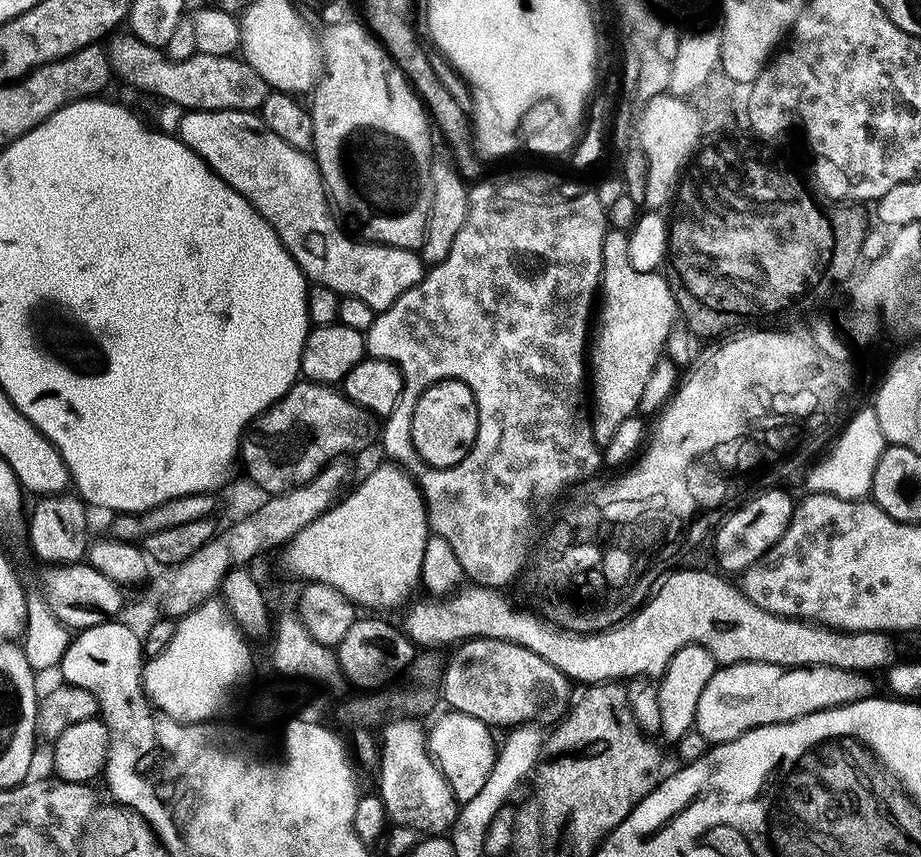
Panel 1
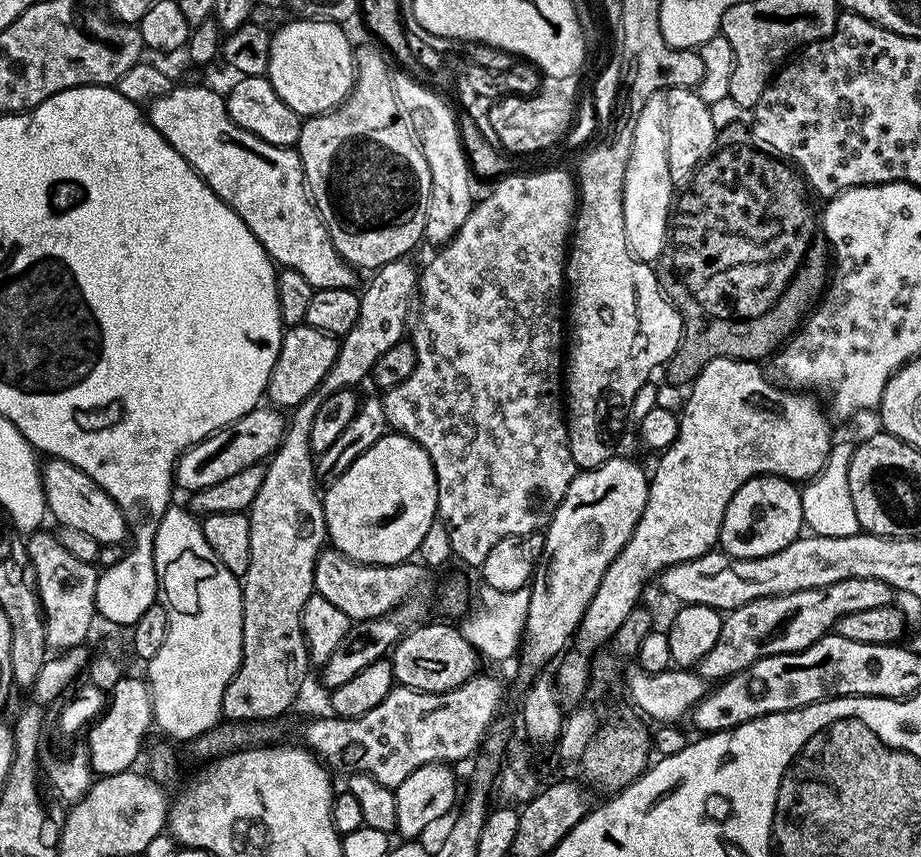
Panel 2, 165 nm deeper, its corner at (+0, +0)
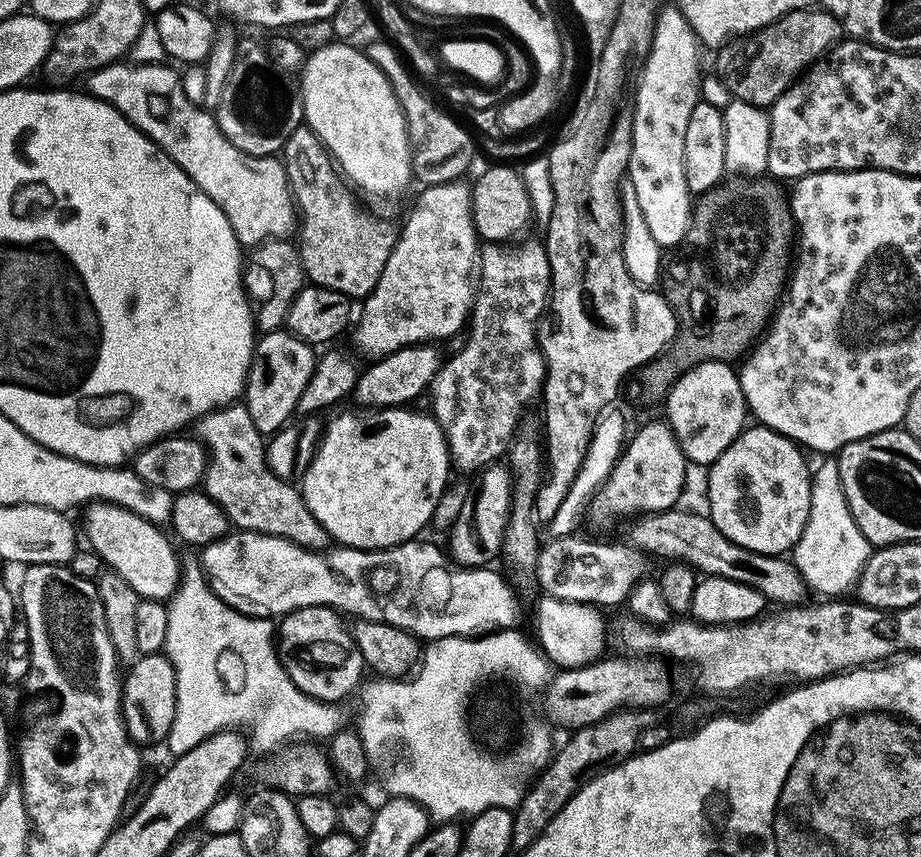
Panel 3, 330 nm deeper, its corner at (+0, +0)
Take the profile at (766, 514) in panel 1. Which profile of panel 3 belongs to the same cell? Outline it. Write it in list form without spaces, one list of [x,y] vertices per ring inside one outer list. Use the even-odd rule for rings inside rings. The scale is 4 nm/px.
[[[745,427],[740,437],[707,469],[708,508],[706,507],[706,512],[711,516],[714,526],[718,526],[720,533],[730,538],[730,542],[767,556],[788,554],[795,548],[810,514],[810,490],[812,489],[810,464],[808,468],[808,460],[803,456],[805,453],[795,440],[778,434],[772,428],[755,427]]]

